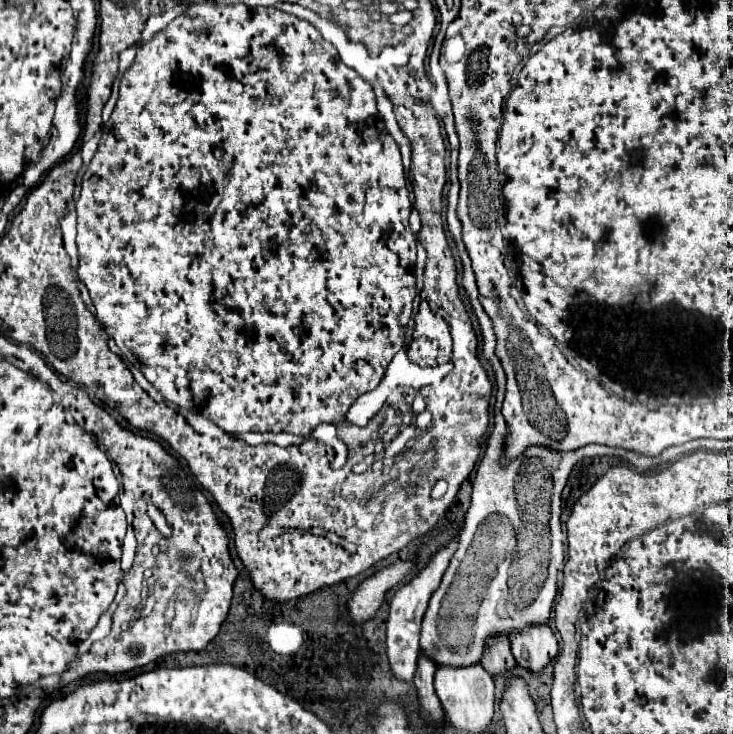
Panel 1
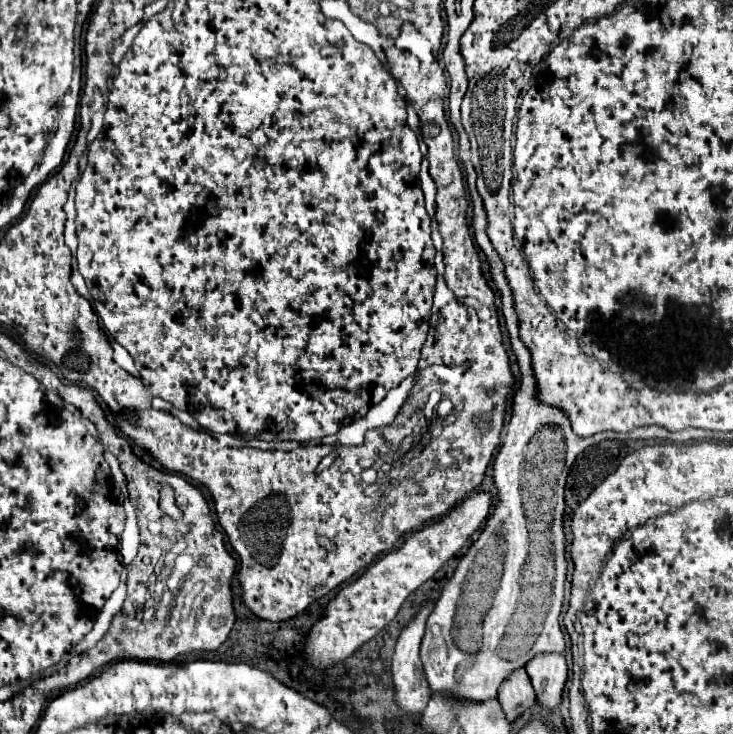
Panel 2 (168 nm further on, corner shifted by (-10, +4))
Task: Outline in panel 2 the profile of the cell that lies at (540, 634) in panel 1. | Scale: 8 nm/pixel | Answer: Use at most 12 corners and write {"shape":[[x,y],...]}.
{"shape":[[539,654],[525,672],[537,702],[555,710],[567,680],[563,654]]}

